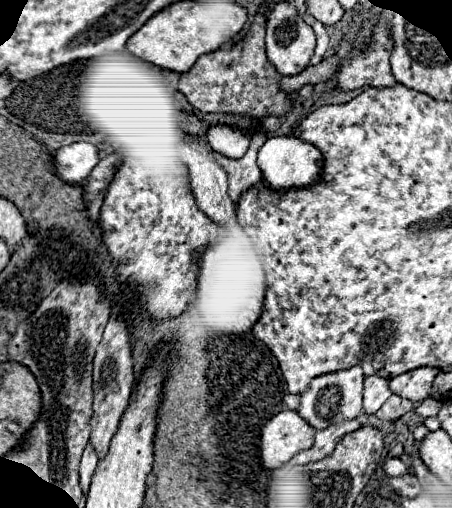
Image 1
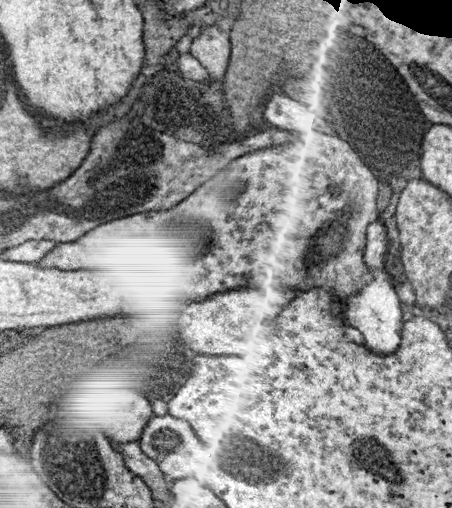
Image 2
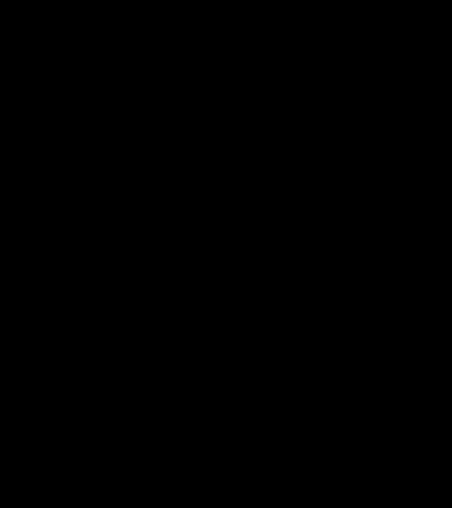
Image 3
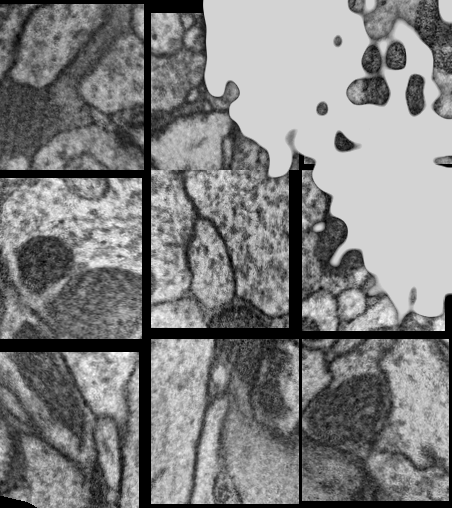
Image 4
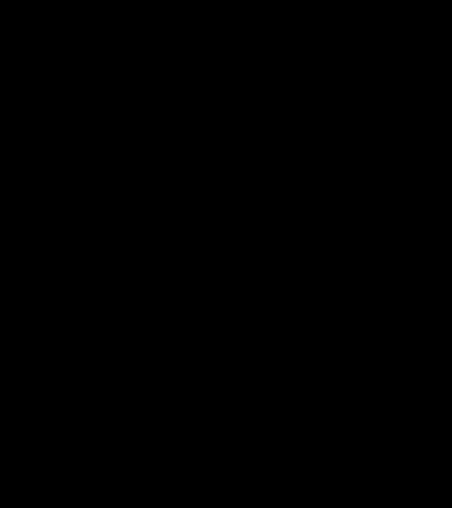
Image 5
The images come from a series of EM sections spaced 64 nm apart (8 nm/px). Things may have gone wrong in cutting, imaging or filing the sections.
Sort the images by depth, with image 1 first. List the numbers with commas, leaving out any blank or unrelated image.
1, 2, 4

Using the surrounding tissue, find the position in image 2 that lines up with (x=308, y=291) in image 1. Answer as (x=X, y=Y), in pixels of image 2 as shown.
(x=269, y=376)

